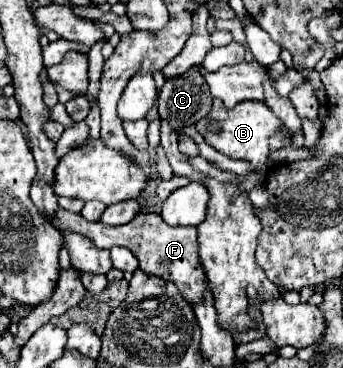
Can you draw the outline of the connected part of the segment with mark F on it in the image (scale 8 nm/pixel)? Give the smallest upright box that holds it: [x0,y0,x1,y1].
[53,208,207,306]

